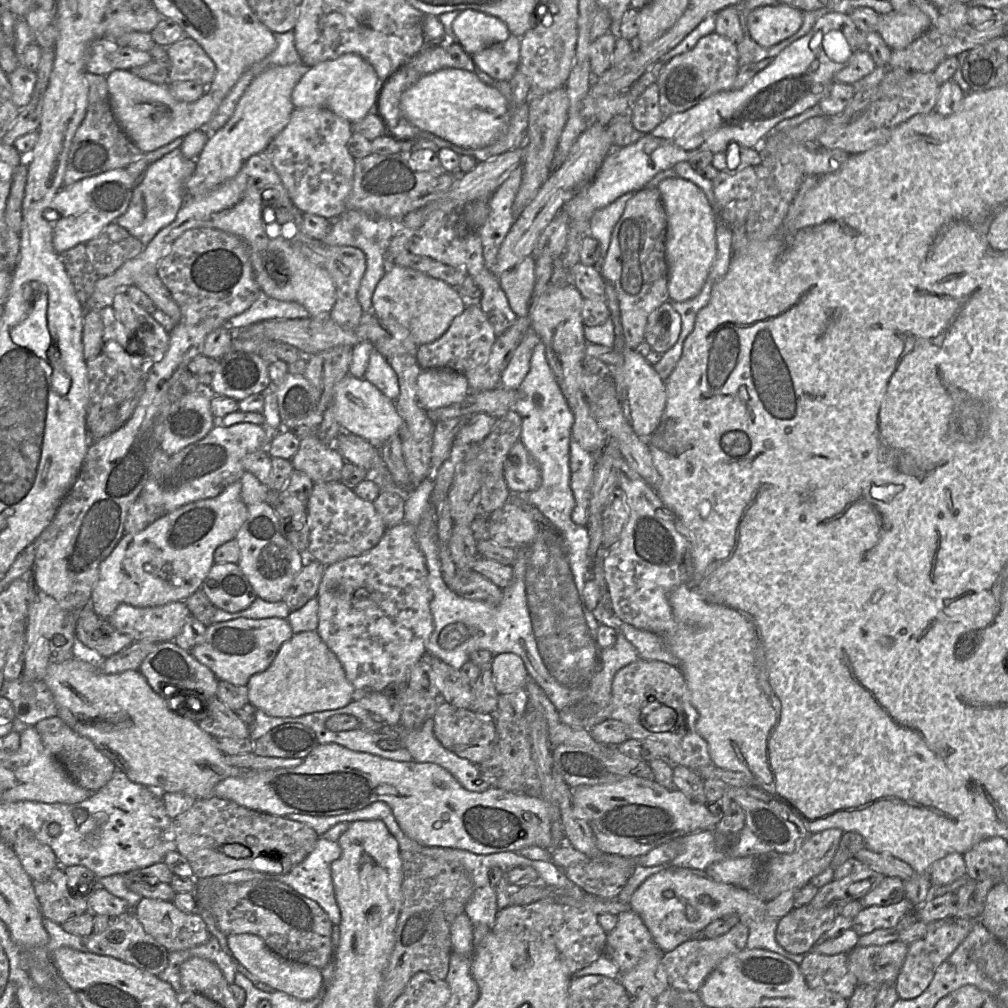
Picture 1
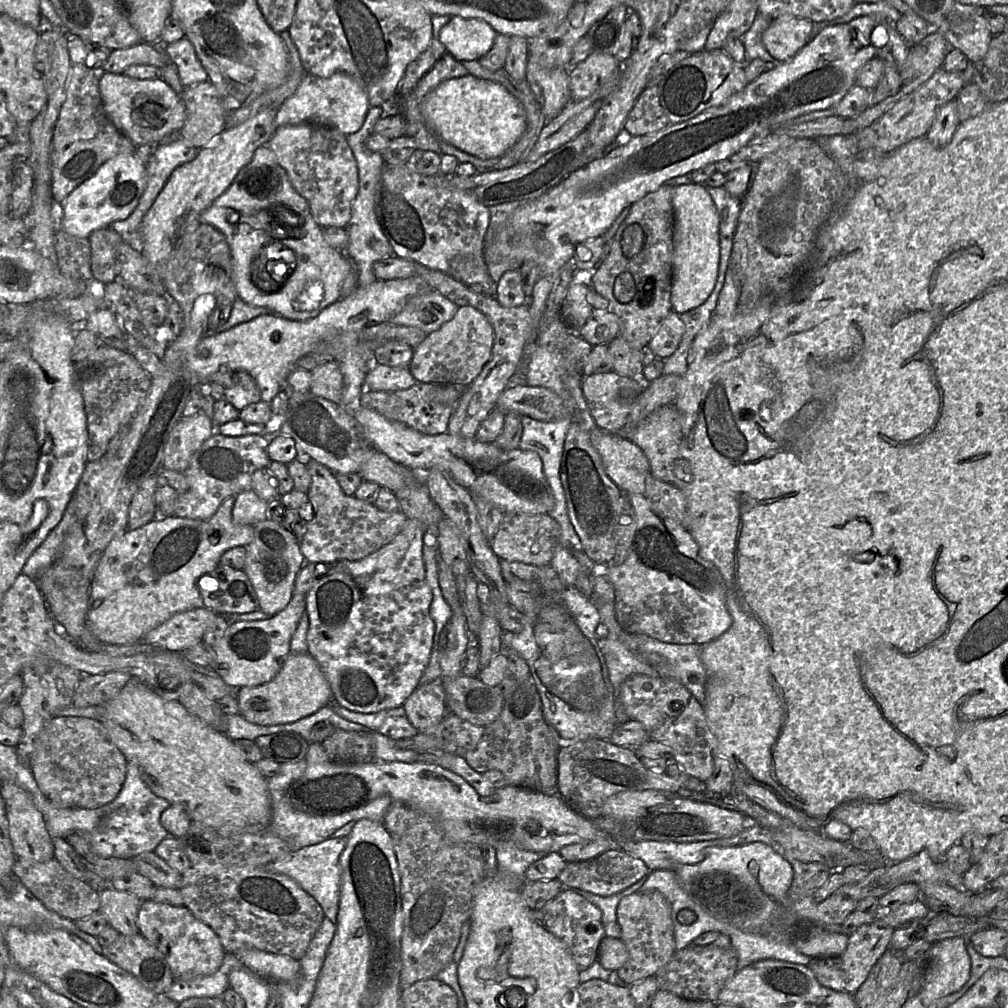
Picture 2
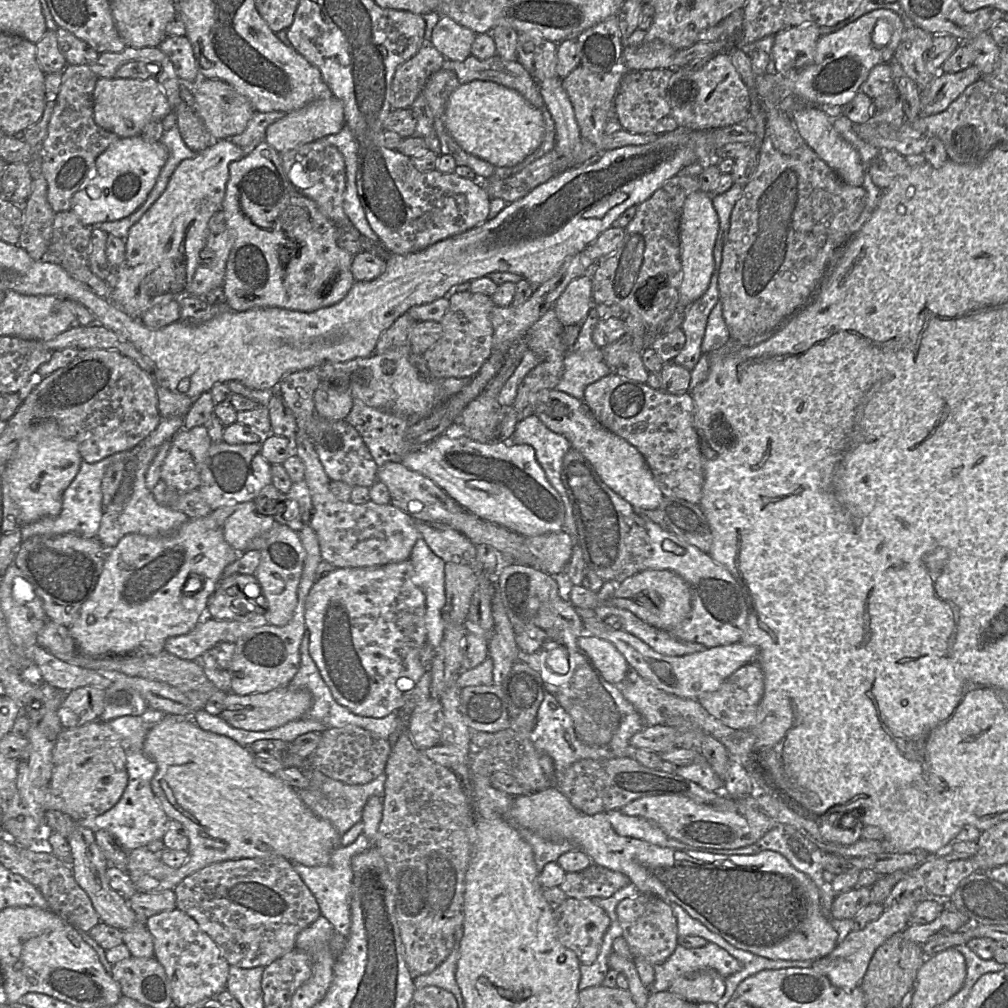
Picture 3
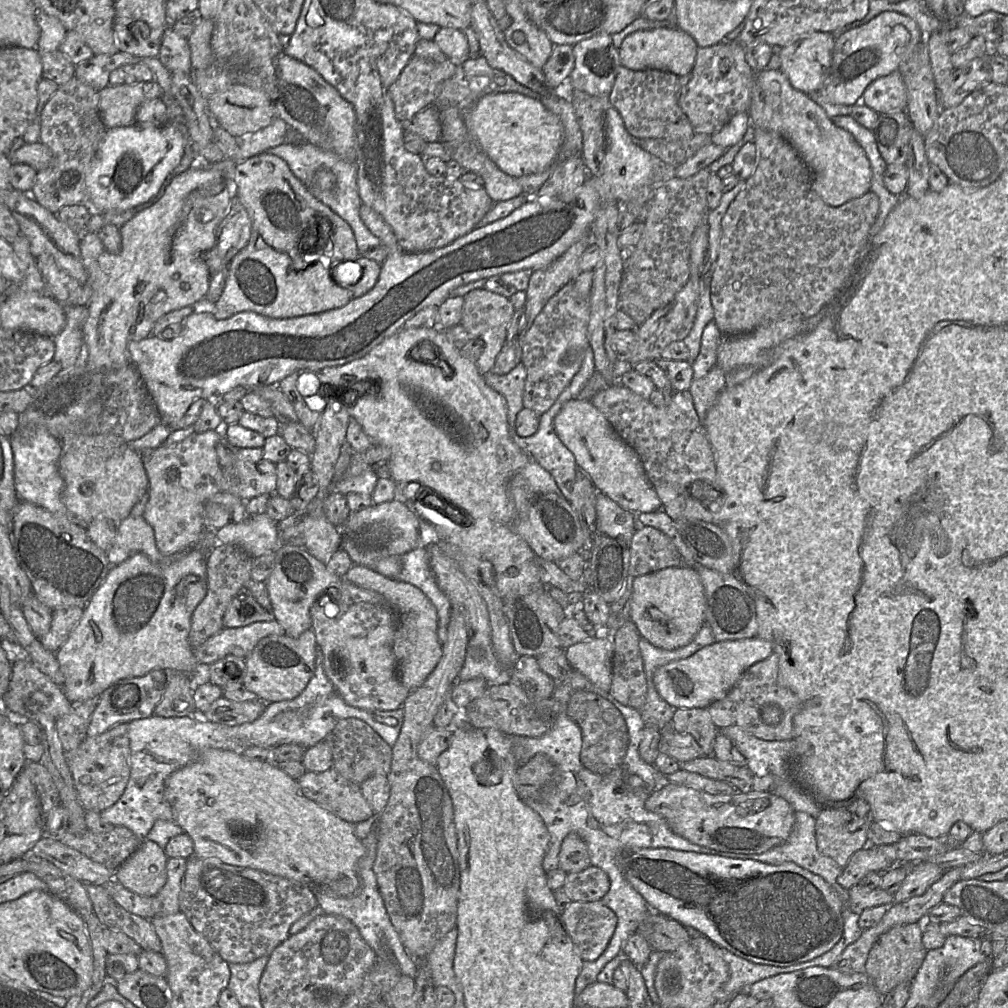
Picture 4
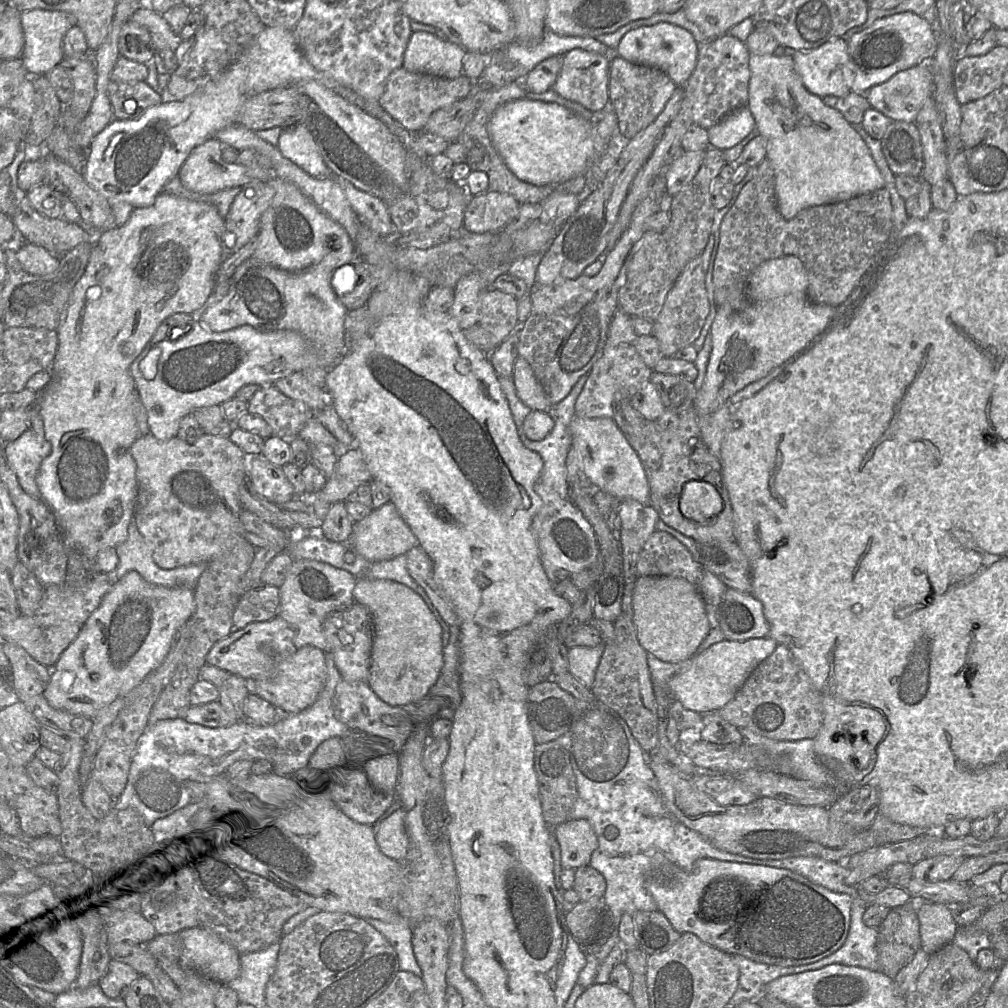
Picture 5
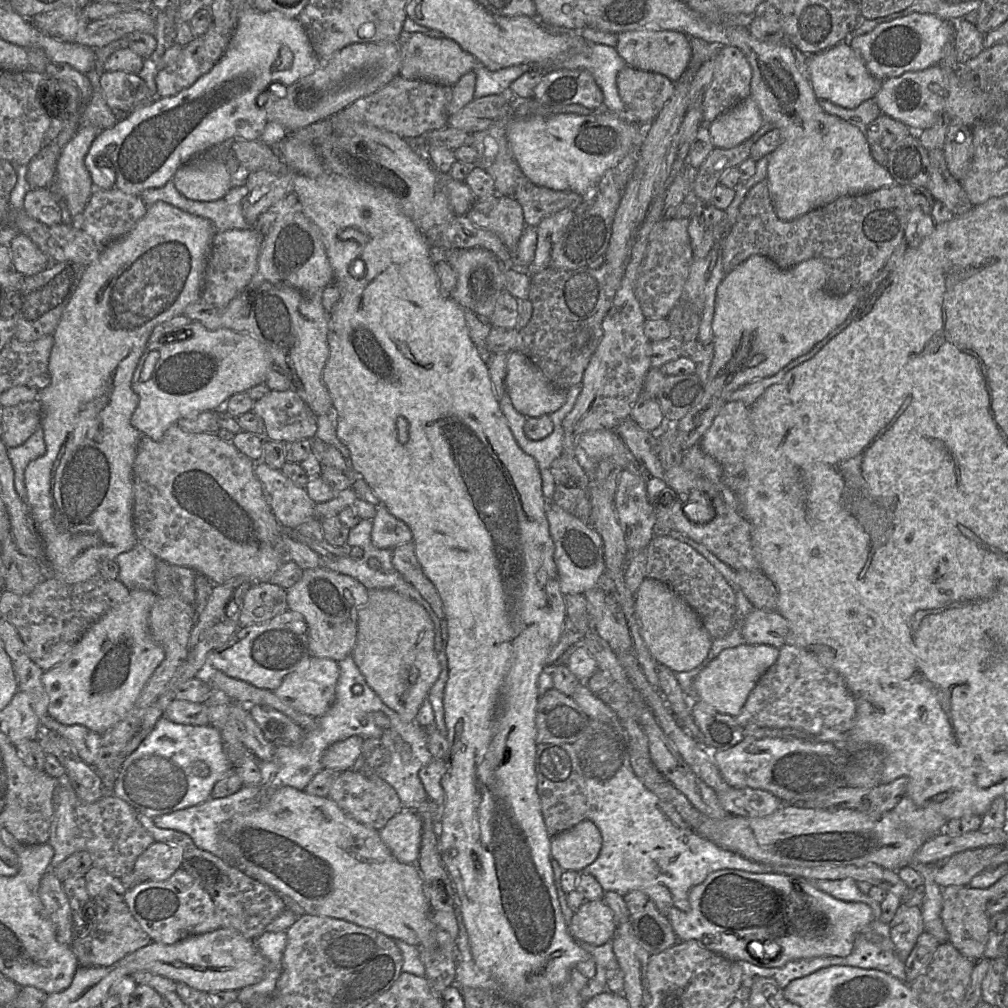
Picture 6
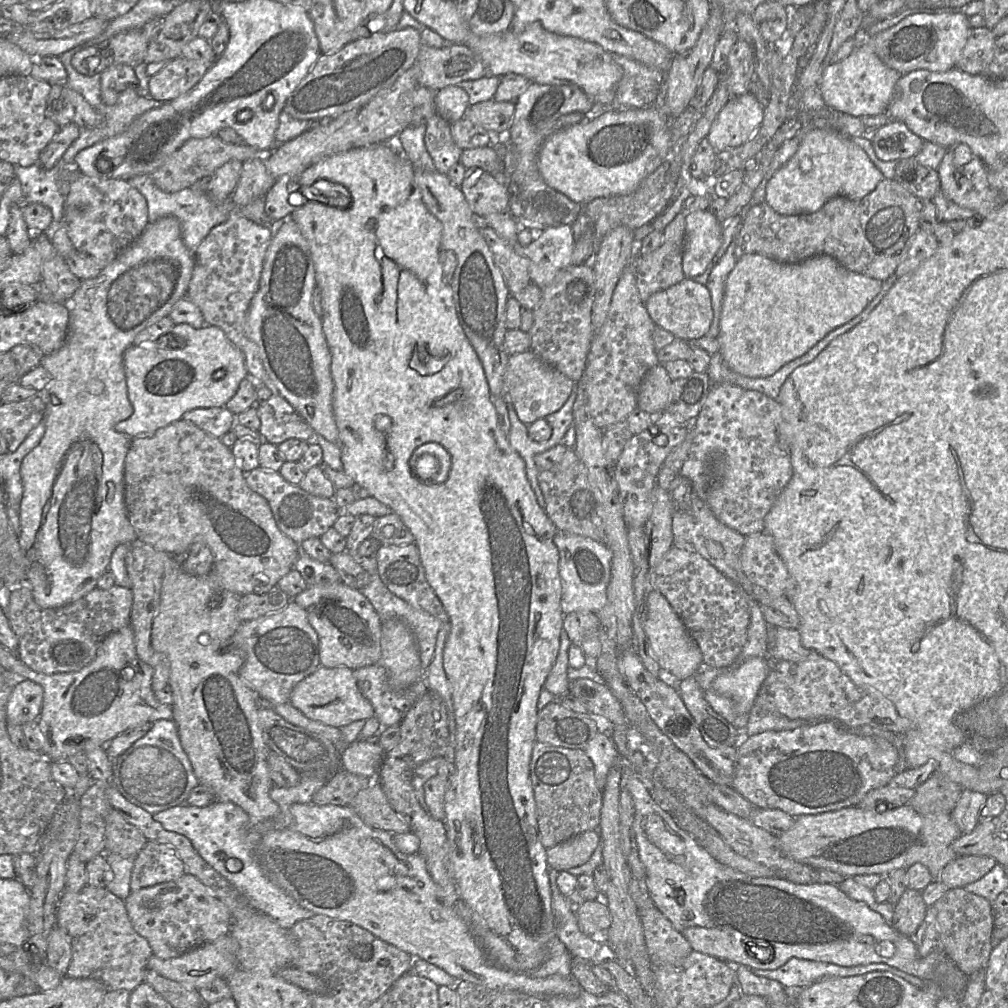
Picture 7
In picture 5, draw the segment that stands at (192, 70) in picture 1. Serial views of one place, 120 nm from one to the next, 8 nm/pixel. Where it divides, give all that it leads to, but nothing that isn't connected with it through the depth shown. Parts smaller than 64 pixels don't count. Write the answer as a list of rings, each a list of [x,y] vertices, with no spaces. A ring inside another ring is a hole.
[[[139,8],[129,20],[147,28],[154,47],[159,53],[164,49],[176,50],[182,40],[180,35],[172,30],[163,15],[152,9]]]

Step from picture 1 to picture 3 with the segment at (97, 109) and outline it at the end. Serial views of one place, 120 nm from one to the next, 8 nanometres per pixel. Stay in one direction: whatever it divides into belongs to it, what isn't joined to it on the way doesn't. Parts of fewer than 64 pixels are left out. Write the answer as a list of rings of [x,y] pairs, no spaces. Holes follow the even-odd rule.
[[[67,65],[62,71],[56,105],[43,143],[43,173],[48,184],[48,201],[56,213],[71,209],[72,198],[92,175],[97,157],[119,138],[94,120],[97,80],[98,76],[88,65]]]

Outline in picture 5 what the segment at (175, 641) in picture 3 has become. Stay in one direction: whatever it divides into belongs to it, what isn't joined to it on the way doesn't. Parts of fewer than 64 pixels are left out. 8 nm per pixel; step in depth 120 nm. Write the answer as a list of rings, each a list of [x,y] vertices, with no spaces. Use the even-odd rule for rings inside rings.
[[[280,616],[253,622],[241,629],[234,628],[228,636],[216,642],[206,656],[206,663],[246,680],[267,679],[281,661],[297,651],[294,638],[294,628]]]

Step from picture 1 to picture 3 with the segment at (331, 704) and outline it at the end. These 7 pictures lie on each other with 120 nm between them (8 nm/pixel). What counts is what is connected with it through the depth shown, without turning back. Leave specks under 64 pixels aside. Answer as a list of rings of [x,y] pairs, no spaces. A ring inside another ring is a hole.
[[[289,685],[266,693],[245,696],[240,696],[231,692],[227,695],[224,707],[219,716],[237,729],[267,731],[304,718],[312,704],[313,698],[308,690],[291,689]]]

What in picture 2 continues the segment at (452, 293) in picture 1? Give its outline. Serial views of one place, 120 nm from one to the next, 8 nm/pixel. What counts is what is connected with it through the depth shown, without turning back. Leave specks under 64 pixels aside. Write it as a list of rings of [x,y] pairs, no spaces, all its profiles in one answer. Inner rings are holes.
[[[425,288],[411,297],[390,322],[416,327],[429,335],[450,321],[458,309],[457,304],[438,291]]]

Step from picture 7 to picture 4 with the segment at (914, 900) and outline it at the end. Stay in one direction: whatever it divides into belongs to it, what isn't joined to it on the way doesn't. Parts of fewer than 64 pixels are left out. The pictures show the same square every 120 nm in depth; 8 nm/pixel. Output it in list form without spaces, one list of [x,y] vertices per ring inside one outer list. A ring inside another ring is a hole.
[[[921,923],[903,924],[891,928],[874,943],[868,955],[865,973],[882,996],[901,983],[912,981],[918,973],[927,954],[922,942],[922,932]]]

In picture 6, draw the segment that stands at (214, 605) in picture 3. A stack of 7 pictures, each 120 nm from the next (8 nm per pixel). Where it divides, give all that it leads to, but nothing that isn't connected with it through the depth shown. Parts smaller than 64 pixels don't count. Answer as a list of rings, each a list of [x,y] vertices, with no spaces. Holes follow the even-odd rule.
[[[274,583],[253,585],[244,595],[239,626],[264,623],[288,609],[287,591]]]

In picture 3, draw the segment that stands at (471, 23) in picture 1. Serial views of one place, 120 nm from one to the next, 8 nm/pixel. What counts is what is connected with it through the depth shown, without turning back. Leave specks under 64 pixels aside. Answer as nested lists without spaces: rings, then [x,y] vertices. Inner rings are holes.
[[[441,16],[436,24],[431,42],[447,61],[464,61],[471,55],[477,34],[459,25],[448,16]]]

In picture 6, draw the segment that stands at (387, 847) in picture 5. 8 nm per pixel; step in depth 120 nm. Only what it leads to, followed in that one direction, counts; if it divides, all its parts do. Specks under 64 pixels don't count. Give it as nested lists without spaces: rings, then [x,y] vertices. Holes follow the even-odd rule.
[[[402,809],[379,831],[381,840],[394,857],[415,864],[419,856],[422,821],[415,811]]]

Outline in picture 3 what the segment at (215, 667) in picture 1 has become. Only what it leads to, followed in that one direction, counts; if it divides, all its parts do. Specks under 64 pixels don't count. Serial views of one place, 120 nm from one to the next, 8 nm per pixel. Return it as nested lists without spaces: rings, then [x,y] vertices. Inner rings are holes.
[[[309,524],[298,532],[306,556],[303,571],[298,585],[298,603],[292,619],[285,626],[266,624],[257,627],[241,636],[235,643],[235,652],[228,670],[231,681],[231,692],[240,696],[266,693],[288,686],[300,667],[300,645],[306,630],[305,601],[315,582],[315,573],[322,560],[318,538]]]

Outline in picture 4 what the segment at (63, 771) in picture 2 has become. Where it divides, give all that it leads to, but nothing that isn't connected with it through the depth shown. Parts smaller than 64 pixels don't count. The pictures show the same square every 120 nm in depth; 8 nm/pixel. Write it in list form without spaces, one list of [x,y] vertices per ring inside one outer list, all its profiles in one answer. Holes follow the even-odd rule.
[[[128,723],[116,725],[106,732],[89,737],[73,751],[65,752],[79,800],[86,811],[102,812],[123,795],[130,778],[130,741]]]

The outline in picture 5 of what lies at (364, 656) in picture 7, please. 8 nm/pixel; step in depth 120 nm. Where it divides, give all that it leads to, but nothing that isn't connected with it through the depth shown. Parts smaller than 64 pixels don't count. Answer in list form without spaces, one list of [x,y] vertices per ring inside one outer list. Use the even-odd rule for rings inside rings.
[[[294,559],[284,583],[279,587],[279,616],[294,628],[294,644],[297,649],[311,645],[324,653],[330,653],[323,630],[324,621],[330,613],[347,609],[355,602],[353,590],[357,580],[350,572],[330,564],[316,560]]]

